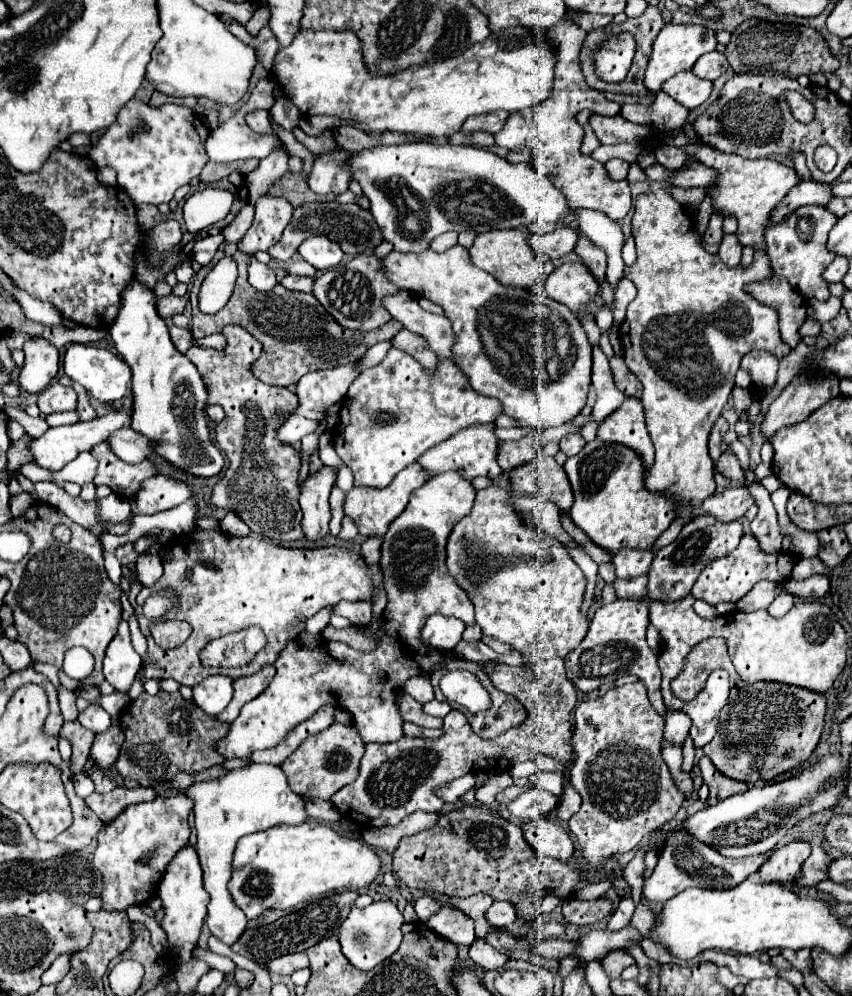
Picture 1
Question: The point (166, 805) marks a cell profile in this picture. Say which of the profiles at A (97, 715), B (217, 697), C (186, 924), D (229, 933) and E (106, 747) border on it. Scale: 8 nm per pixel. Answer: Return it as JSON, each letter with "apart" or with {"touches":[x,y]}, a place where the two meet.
{"A":"apart","B":"apart","C":{"touches":[166,868]},"D":{"touches":[190,798]},"E":"apart"}

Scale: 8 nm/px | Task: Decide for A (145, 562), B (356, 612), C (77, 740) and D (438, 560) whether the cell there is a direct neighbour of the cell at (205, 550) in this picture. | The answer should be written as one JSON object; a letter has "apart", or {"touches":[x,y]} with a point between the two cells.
{"A":{"touches":[162,568]},"B":{"touches":[352,600]},"C":"apart","D":{"touches":[283,648]}}

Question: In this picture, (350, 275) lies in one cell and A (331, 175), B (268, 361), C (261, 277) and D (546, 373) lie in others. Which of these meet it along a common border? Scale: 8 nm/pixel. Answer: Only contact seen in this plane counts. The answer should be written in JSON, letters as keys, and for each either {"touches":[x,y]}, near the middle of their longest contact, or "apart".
{"A":"apart","B":{"touches":[332,317]},"C":"apart","D":{"touches":[387,276]}}

